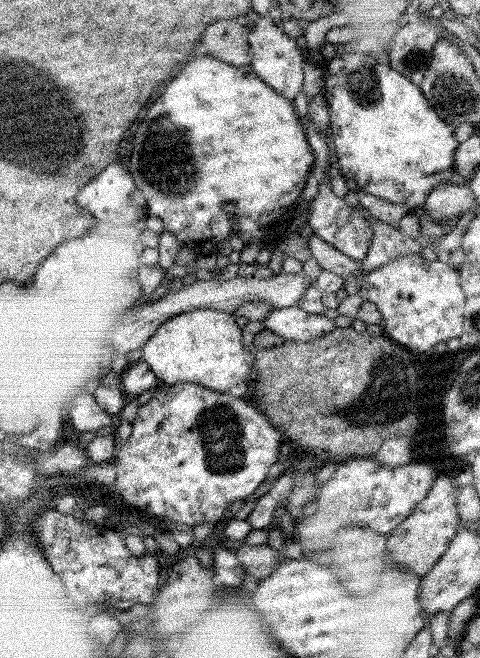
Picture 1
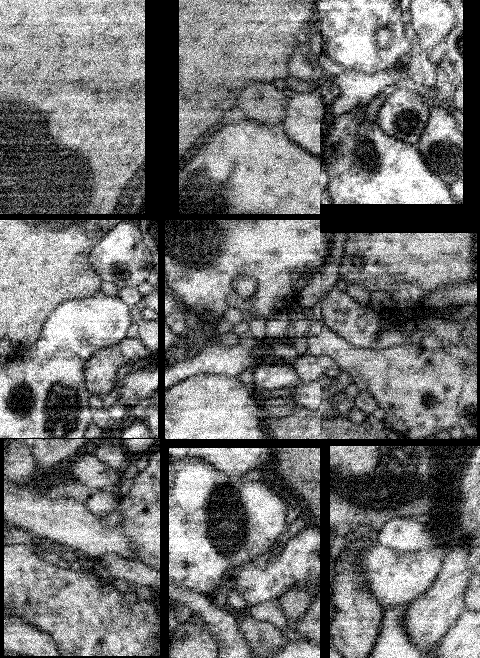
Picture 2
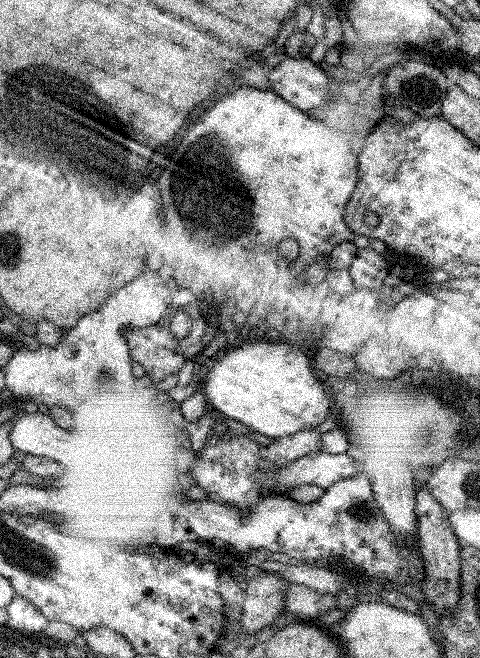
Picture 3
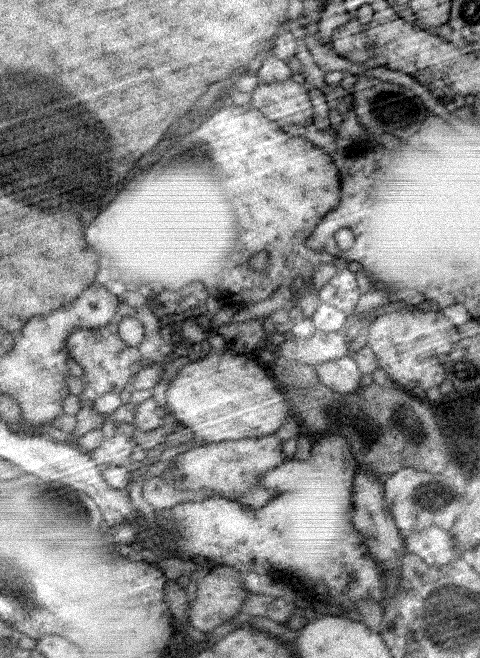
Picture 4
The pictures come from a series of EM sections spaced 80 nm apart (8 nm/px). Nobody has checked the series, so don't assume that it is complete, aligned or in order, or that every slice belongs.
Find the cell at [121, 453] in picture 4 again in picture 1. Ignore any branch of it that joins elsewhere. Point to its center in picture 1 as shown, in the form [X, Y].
[87, 414]

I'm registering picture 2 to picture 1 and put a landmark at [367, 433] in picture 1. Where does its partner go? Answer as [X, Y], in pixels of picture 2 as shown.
[372, 513]

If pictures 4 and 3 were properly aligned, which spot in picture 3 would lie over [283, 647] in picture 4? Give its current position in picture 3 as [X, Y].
[341, 639]

